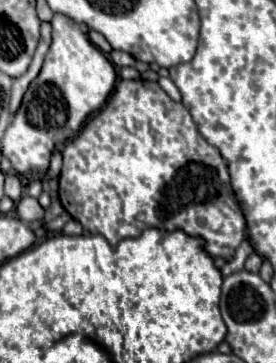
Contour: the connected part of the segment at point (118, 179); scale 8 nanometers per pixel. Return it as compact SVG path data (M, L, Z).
M122 80L114 94L110 96L110 100L106 102L106 106L82 128L82 132L64 146L62 150L62 156L64 156L64 164L62 164L62 172L60 172L60 202L62 206L70 212L70 216L74 220L78 220L84 230L92 232L92 234L102 234L112 246L116 246L120 240L124 238L130 238L130 236L140 236L140 232L144 228L164 228L164 230L174 230L174 228L180 228L184 230L186 234L192 234L192 236L202 236L206 240L206 250L208 254L212 254L214 258L224 258L224 260L230 260L234 250L240 246L240 242L244 242L246 238L246 220L244 220L244 214L240 210L240 206L234 202L230 204L226 198L232 196L232 190L230 190L230 176L228 176L228 166L220 154L220 150L216 150L216 146L208 144L204 140L204 136L198 132L198 126L196 122L192 120L190 112L184 108L184 104L180 102L174 102L162 88L158 82L148 82L148 80Z

